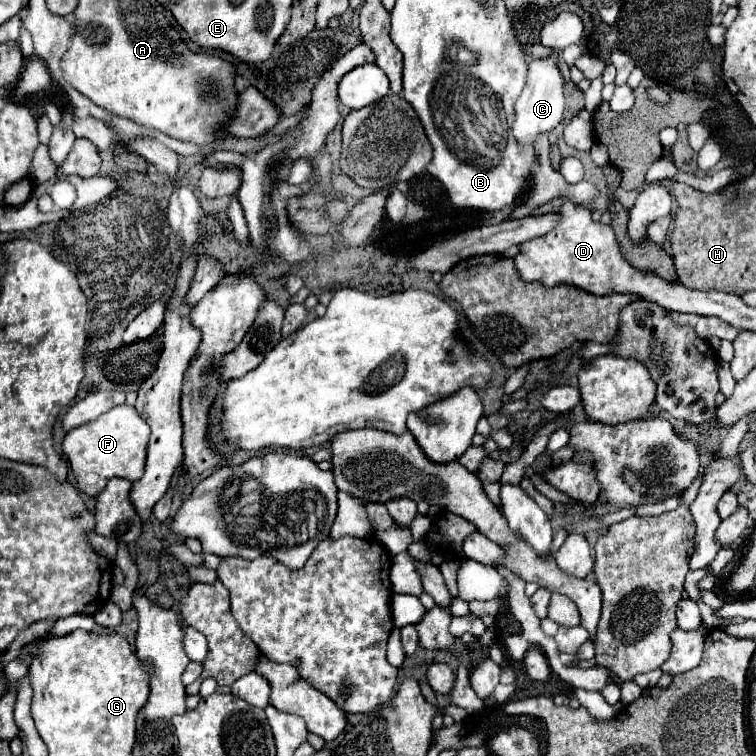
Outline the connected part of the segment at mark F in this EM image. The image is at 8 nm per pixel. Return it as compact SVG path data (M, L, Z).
M117 405L111 411L97 417L95 421L67 431L61 447L65 457L69 459L69 467L77 479L79 489L87 495L97 497L105 489L107 481L113 477L137 481L143 475L149 435L151 435L151 429L139 417L135 407Z

